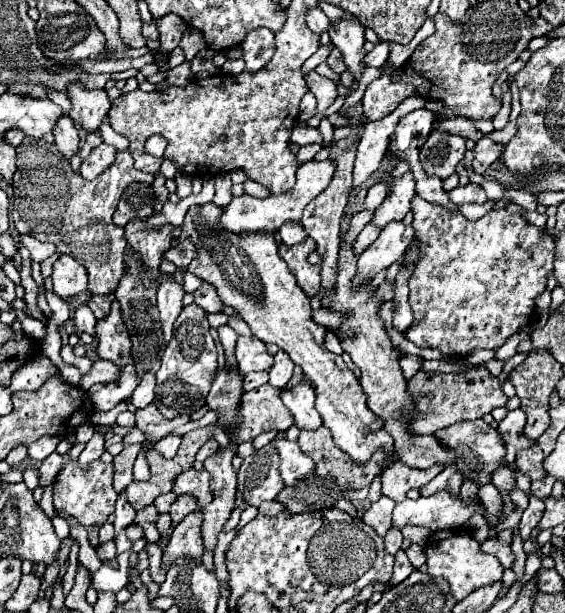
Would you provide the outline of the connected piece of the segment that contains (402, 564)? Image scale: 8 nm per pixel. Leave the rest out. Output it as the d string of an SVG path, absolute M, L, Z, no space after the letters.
M398 553L396 555L396 559L394 559L394 575L392 575L392 579L388 581L388 585L386 585L386 591L388 589L392 589L392 587L396 587L398 583L402 583L410 573L414 571L414 567L410 565L410 561L408 561L408 557L406 557L406 553Z

